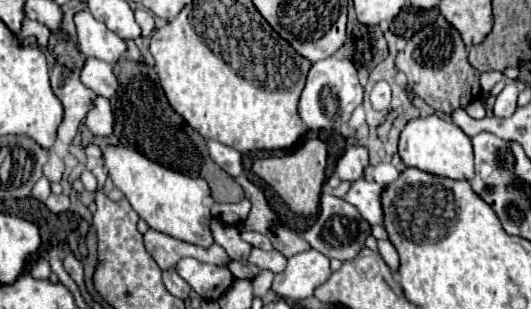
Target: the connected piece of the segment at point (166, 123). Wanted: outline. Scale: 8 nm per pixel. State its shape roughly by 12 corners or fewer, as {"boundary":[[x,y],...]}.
{"boundary":[[124,59],[112,105],[124,147],[238,203],[244,189],[170,107],[154,69]]}

